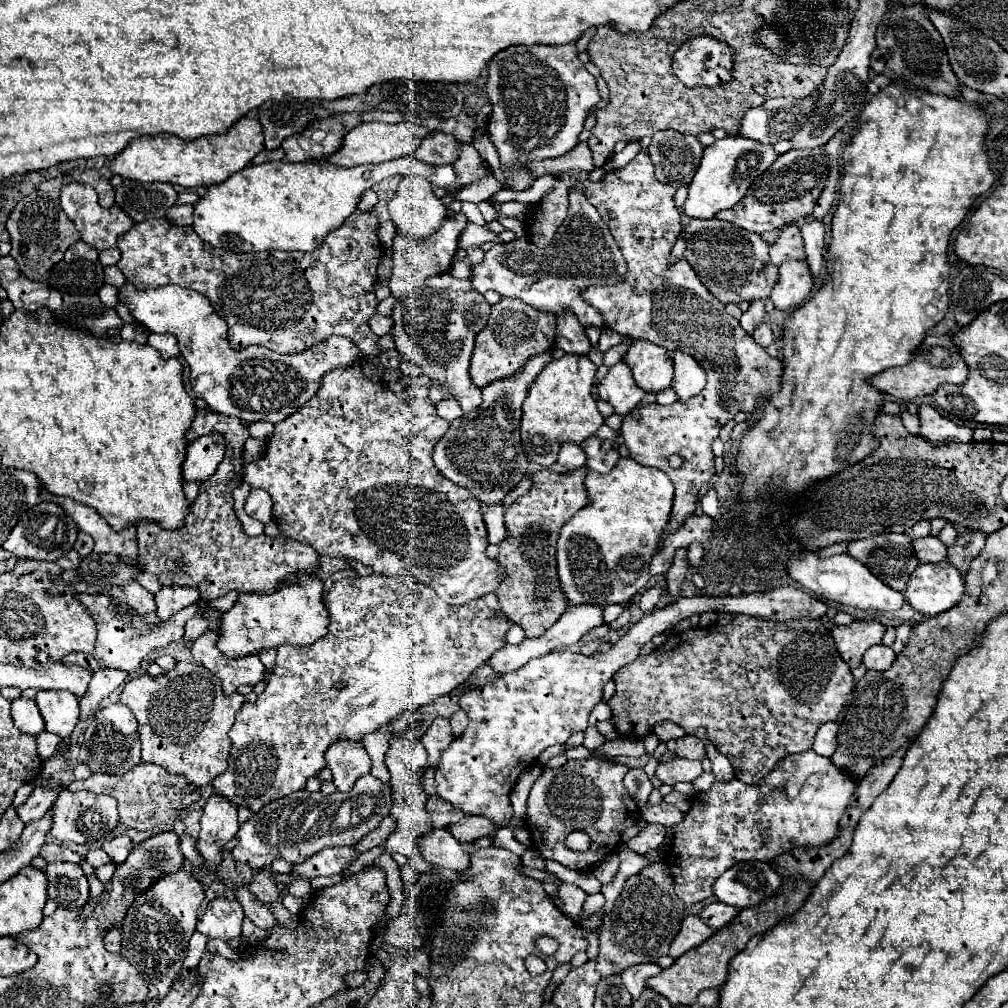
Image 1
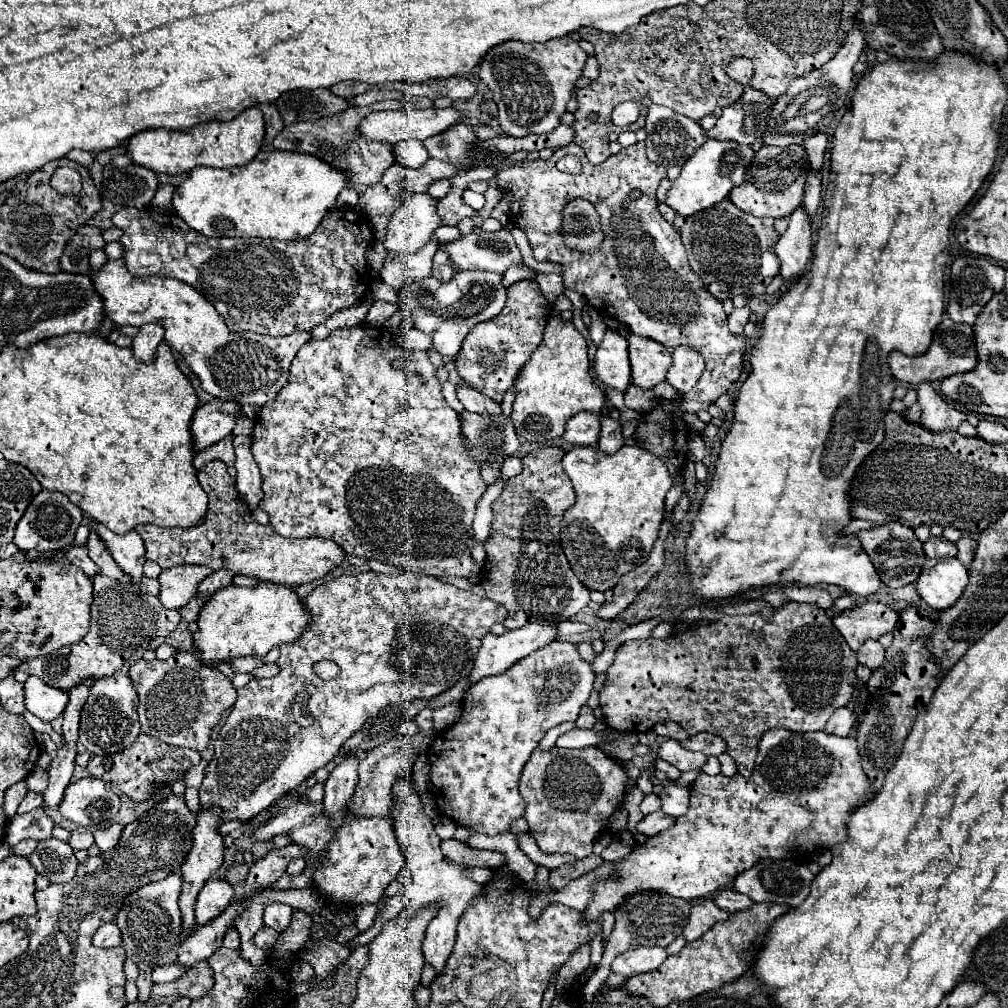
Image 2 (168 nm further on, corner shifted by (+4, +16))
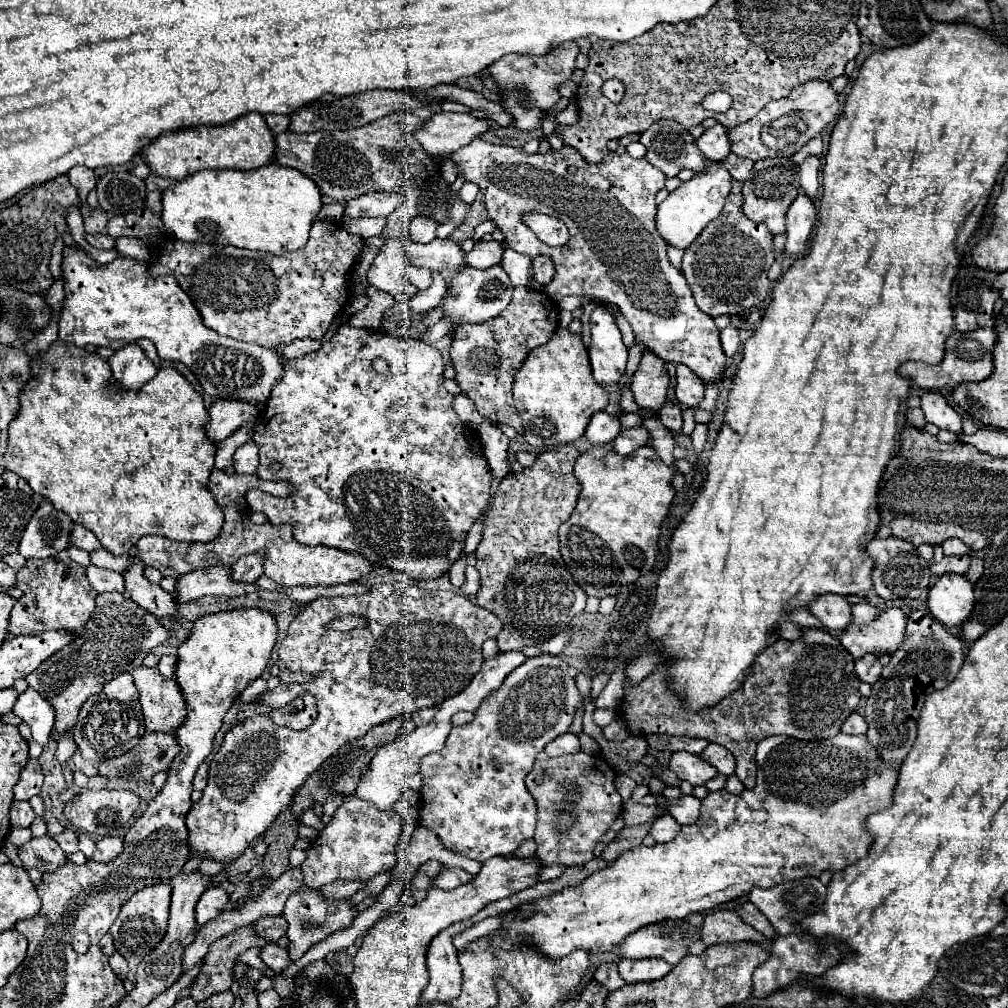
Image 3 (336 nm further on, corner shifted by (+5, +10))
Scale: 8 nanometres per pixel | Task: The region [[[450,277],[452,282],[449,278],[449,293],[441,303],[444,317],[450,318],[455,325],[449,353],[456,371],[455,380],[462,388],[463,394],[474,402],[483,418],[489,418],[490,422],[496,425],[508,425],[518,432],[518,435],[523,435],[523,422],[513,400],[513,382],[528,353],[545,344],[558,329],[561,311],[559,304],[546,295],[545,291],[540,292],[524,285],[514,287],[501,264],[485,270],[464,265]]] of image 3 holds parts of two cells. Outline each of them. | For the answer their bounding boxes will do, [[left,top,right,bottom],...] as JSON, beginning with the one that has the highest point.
[[441,264,515,325],[449,285,561,435]]

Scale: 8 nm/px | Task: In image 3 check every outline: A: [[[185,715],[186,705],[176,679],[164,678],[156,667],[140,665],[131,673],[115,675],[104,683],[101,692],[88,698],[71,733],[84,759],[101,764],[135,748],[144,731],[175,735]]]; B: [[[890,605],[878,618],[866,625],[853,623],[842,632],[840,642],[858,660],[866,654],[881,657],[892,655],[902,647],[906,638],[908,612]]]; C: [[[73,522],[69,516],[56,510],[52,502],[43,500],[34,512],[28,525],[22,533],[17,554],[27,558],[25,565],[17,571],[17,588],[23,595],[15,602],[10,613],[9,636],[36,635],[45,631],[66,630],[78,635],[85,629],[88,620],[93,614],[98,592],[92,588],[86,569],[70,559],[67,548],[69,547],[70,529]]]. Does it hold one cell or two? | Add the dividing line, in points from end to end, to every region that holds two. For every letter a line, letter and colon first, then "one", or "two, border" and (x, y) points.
A: two, border (131, 673), (133, 683), (138, 691), (138, 700), (145, 730)
B: one
C: two, border (66, 550), (62, 549), (54, 555), (45, 558), (27, 559)

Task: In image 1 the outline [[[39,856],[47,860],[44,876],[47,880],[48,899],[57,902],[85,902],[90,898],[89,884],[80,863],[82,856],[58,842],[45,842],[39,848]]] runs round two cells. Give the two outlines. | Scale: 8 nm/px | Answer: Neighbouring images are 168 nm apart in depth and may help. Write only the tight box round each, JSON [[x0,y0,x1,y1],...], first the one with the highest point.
[[39,842,83,864],[44,863,90,902]]

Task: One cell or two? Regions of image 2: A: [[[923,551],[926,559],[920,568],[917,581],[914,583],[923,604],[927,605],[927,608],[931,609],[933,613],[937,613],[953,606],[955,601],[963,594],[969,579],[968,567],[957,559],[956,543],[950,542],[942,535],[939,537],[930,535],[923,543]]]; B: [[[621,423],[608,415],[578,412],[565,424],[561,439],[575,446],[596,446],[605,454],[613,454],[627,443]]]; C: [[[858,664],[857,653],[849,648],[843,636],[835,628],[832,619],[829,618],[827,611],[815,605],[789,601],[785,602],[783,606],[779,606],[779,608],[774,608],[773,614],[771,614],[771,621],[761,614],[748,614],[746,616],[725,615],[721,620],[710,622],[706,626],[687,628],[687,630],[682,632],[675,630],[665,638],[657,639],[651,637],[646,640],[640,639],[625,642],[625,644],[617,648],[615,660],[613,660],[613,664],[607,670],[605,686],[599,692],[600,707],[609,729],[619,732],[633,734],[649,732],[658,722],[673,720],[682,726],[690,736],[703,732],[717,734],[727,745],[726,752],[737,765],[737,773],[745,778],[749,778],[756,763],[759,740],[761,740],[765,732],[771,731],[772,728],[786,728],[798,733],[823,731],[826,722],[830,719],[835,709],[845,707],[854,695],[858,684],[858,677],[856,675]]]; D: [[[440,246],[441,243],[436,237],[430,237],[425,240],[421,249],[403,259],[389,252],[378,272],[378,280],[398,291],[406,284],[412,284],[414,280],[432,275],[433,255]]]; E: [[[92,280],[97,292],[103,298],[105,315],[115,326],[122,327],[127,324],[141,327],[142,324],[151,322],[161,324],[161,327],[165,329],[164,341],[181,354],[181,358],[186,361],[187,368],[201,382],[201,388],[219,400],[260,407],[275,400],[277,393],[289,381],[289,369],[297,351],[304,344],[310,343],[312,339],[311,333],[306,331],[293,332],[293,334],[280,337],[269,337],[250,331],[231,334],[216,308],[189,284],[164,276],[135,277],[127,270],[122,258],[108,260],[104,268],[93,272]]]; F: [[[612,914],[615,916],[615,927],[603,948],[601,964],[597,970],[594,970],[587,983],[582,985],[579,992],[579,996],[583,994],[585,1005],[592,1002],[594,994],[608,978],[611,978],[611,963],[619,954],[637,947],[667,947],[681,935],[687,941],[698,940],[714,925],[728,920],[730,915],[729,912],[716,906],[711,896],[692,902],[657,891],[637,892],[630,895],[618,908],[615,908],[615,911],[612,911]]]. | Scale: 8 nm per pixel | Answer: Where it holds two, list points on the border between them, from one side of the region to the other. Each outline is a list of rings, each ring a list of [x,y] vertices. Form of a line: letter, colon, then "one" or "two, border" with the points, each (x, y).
A: two, border (926, 557), (941, 558), (955, 557)
B: two, border (601, 414), (599, 416), (596, 445)
C: one
D: one
E: one
F: two, border (693, 902), (687, 922), (682, 929), (682, 934)

